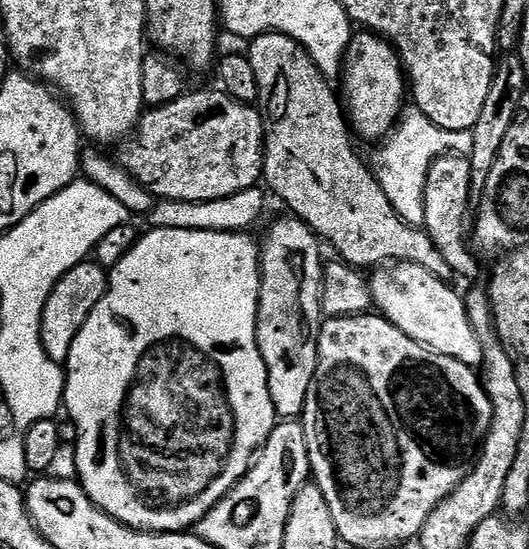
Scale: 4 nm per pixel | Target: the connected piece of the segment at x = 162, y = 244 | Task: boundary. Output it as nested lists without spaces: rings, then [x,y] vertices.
[[[162,228],[148,229],[148,232],[141,234],[131,249],[122,257],[122,261],[118,261],[118,265],[111,268],[108,277],[108,292],[102,297],[102,301],[98,301],[98,305],[94,305],[94,309],[90,313],[90,317],[86,317],[86,321],[82,325],[82,329],[78,333],[78,337],[74,337],[74,345],[70,349],[70,357],[66,364],[66,378],[64,381],[64,402],[66,415],[72,418],[72,423],[76,426],[76,439],[74,438],[74,446],[76,448],[76,460],[78,461],[78,469],[76,470],[78,482],[84,491],[88,494],[89,499],[100,507],[112,519],[116,519],[125,527],[132,527],[136,531],[146,531],[149,533],[184,533],[189,529],[195,528],[202,517],[206,517],[210,513],[210,509],[214,509],[214,505],[218,505],[218,501],[222,501],[222,497],[226,497],[226,493],[232,490],[232,486],[239,481],[241,477],[252,466],[259,450],[264,446],[265,441],[270,437],[270,433],[276,427],[278,416],[274,409],[274,401],[270,401],[270,389],[268,388],[268,374],[266,373],[266,365],[262,361],[262,353],[258,349],[258,341],[256,340],[256,314],[258,313],[258,305],[260,304],[260,253],[261,248],[251,239],[251,234],[243,231],[238,232],[220,232],[220,231],[191,231],[190,229],[178,228]]]

